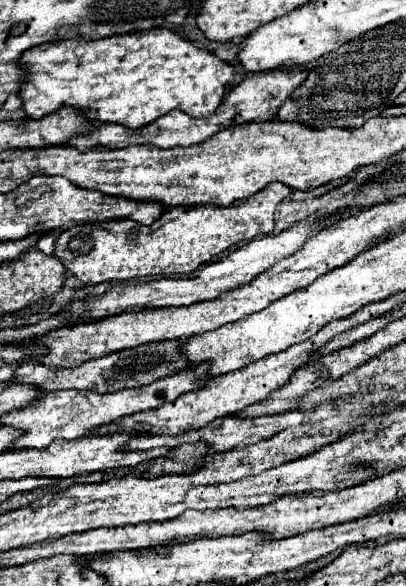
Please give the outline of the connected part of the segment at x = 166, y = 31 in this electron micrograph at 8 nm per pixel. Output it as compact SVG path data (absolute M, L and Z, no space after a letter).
M152 28L148 32L116 34L98 40L54 38L24 52L22 66L28 68L28 80L20 88L24 110L30 118L42 118L62 106L86 110L90 120L114 122L128 128L140 128L152 120L180 110L194 118L212 116L226 86L234 80L234 66L222 62L216 54L194 46L170 28Z

